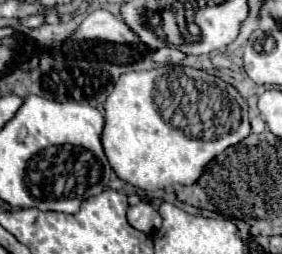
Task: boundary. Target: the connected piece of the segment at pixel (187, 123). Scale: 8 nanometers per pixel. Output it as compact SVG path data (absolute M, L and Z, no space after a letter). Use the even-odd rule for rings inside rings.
M165 65L149 73L125 73L105 101L105 129L101 137L105 155L119 179L143 191L191 185L203 175L215 155L251 133L247 117L241 117L235 131L229 129L229 107L247 105L233 85L199 69ZM217 127L223 127L227 135L215 135Z

